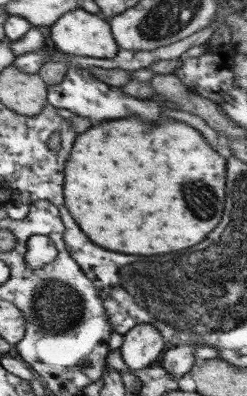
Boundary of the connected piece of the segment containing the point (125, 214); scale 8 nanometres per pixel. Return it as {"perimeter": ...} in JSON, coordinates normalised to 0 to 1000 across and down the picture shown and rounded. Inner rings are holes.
{"perimeter":[[[429,306],[316,346],[316,371],[300,376],[300,402],[283,402],[267,452],[275,523],[291,528],[291,543],[316,543],[316,563],[332,563],[332,578],[364,604],[413,614],[413,624],[445,624],[445,634],[518,644],[640,644],[680,639],[680,629],[729,634],[834,604],[883,568],[915,497],[915,412],[915,402],[749,308]]]}

